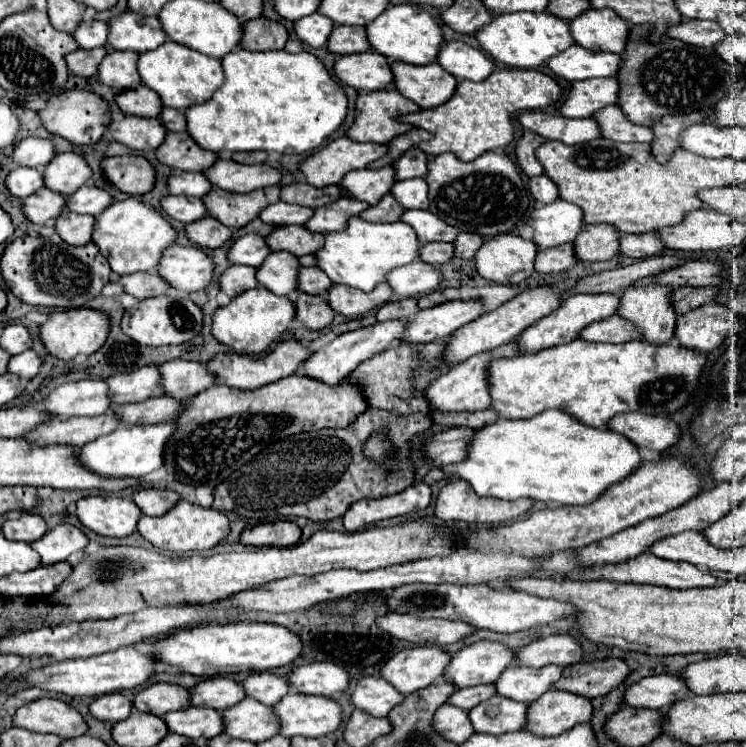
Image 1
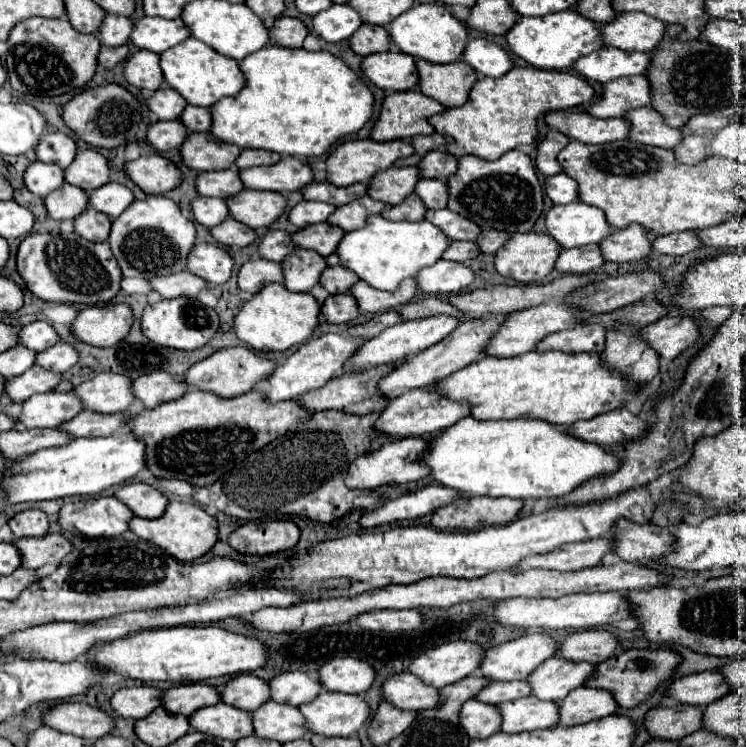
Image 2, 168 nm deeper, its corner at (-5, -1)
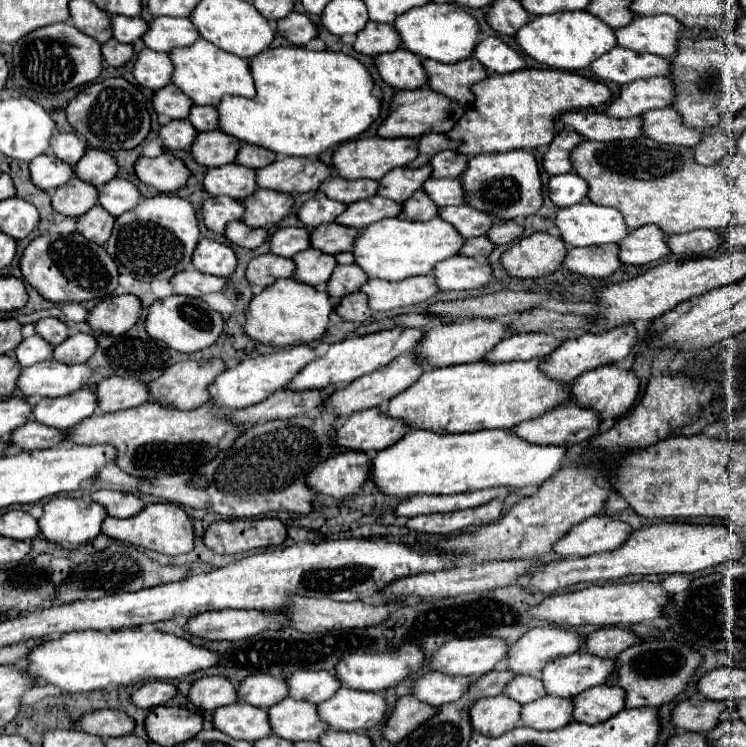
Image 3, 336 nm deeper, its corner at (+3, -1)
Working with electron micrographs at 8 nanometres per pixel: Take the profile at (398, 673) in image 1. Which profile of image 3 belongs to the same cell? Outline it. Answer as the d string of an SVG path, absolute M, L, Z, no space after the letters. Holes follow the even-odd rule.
M494 636L456 638L432 656L432 668L456 676L484 676L508 658L508 642Z

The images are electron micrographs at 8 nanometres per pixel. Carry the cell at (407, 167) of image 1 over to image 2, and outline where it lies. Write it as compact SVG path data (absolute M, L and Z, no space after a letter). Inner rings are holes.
M430 150L418 164L420 178L440 178L446 180L456 172L456 158L446 150Z

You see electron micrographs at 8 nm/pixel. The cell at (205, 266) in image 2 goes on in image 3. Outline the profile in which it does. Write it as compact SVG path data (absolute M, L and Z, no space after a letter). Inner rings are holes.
M202 238L194 250L192 264L196 266L196 270L200 270L204 274L214 274L214 276L226 278L226 276L234 274L238 258L230 246L210 240L210 238Z

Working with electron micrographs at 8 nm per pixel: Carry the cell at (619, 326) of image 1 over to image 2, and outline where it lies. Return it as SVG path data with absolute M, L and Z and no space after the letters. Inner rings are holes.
M600 322L584 324L568 330L560 330L548 336L540 346L538 352L544 350L562 350L562 352L602 352L606 342L606 326Z

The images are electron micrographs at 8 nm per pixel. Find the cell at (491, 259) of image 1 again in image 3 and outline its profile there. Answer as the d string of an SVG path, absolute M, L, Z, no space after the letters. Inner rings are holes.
M536 232L516 242L504 256L504 268L518 278L540 278L556 272L566 258L566 244L560 236Z

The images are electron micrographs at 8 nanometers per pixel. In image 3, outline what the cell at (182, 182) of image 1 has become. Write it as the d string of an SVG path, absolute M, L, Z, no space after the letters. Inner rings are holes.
M236 162L210 168L204 178L204 188L210 196L230 196L230 198L248 198L256 186L256 170L240 166Z

